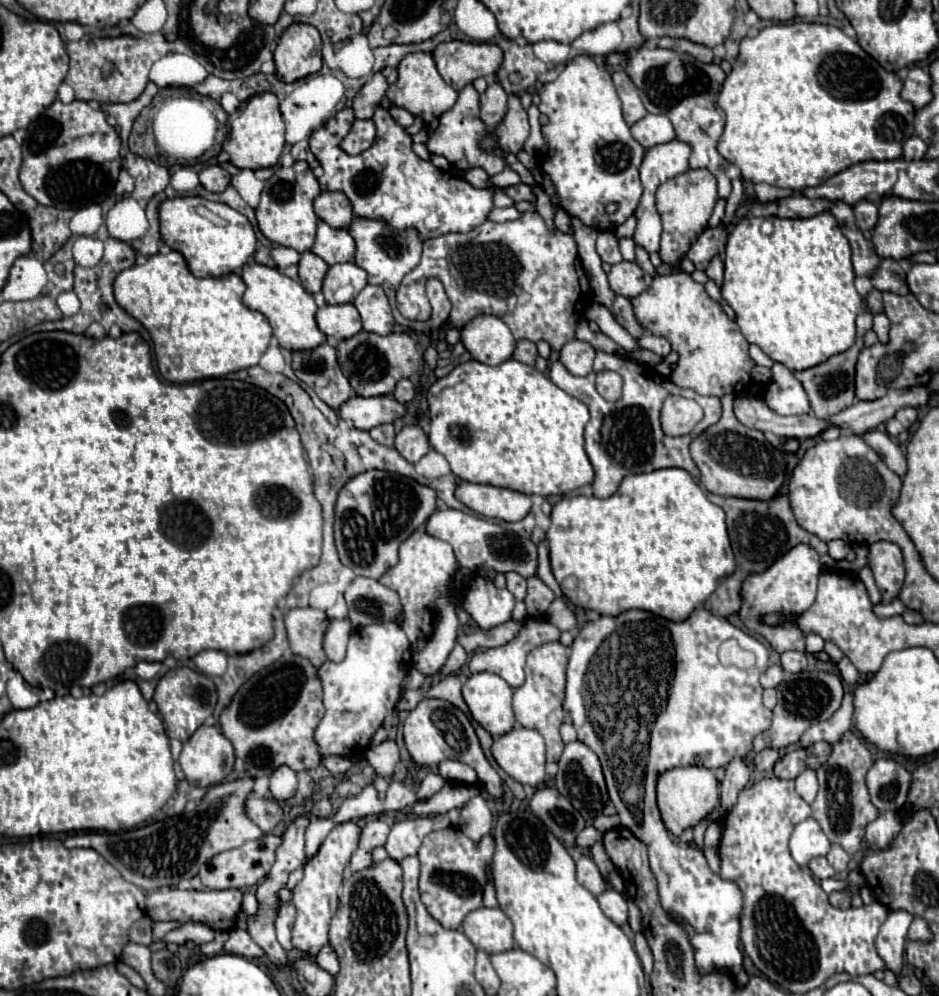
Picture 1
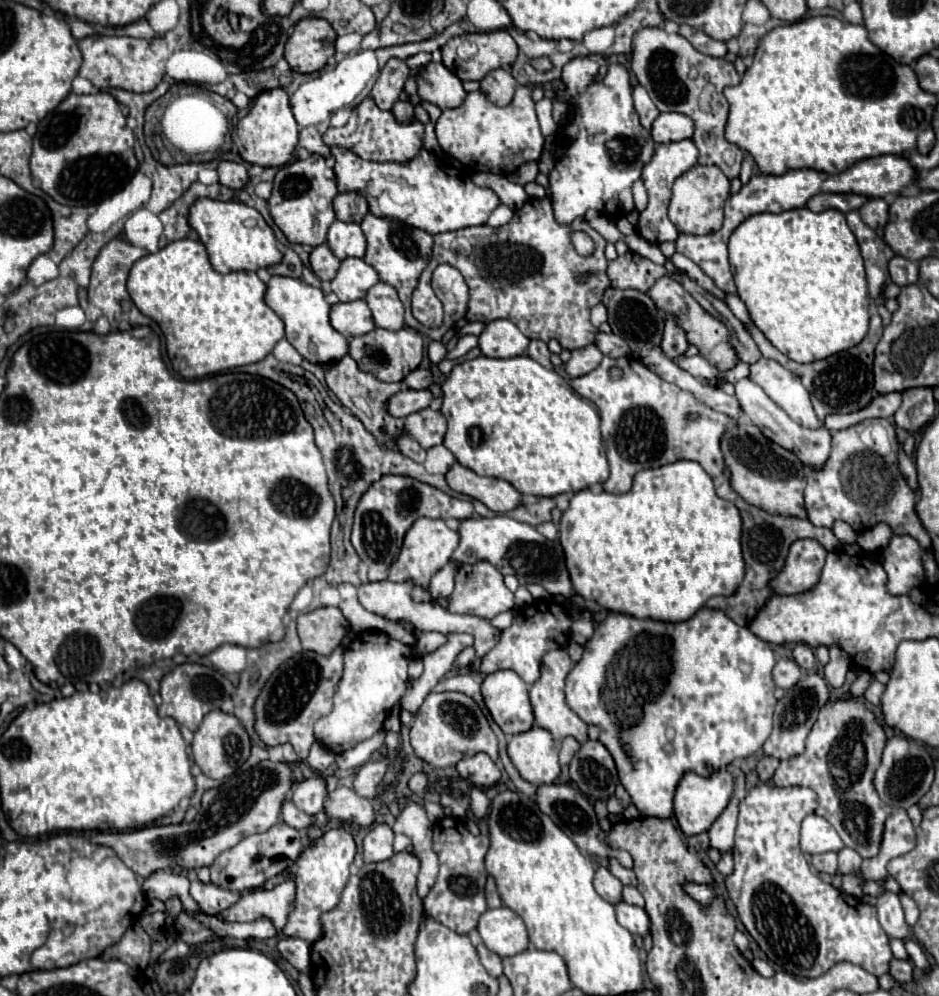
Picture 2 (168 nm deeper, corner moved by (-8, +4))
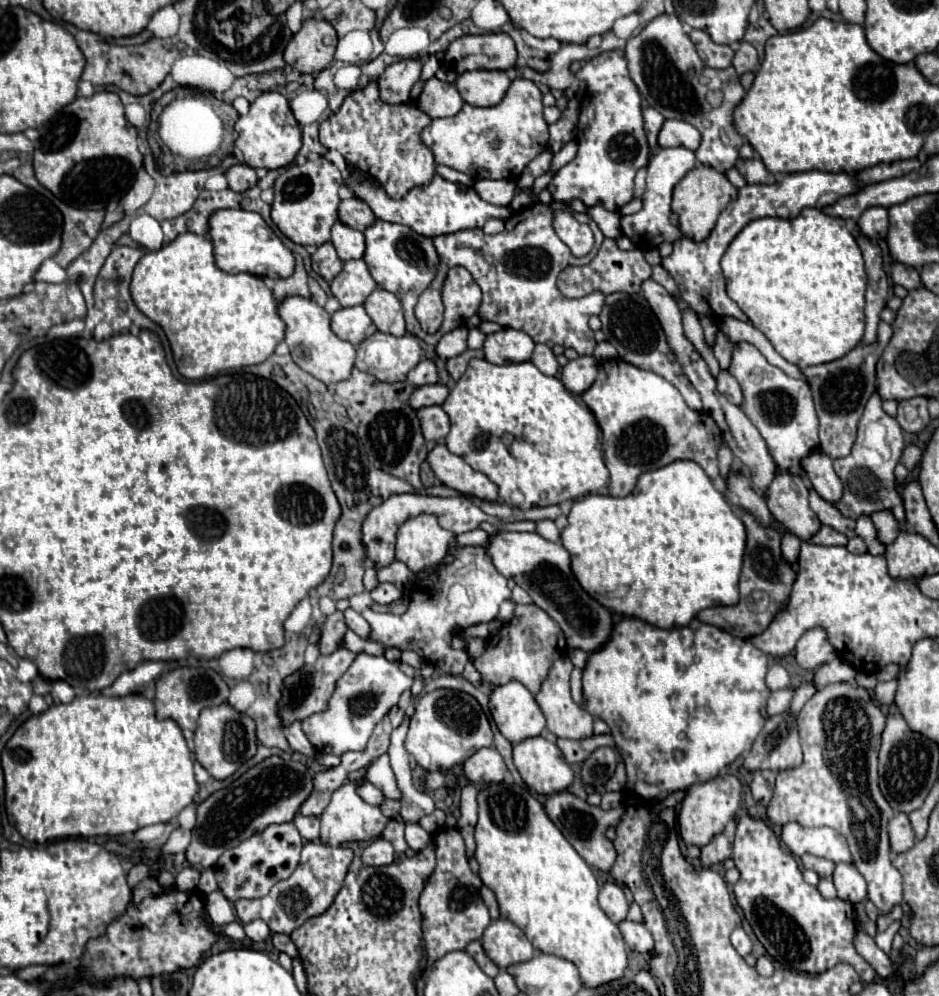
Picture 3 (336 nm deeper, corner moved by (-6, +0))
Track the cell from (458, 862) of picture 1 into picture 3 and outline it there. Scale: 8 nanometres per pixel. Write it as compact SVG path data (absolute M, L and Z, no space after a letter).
M438 829L434 833L436 839L436 859L438 865L434 873L428 879L428 885L424 887L420 895L420 913L424 915L424 949L426 949L426 963L432 965L442 955L464 949L470 941L480 939L484 929L490 925L488 907L484 905L480 897L482 881L478 875L472 873L468 859L466 859L466 847L464 839L458 829Z

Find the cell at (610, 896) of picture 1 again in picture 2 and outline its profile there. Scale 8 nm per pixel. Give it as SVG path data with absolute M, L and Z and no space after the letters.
M618 901L614 905L614 909L616 909L618 923L622 927L626 927L630 933L638 933L638 935L646 935L648 933L650 919L648 919L648 915L646 915L646 911L642 907L630 905L626 901Z

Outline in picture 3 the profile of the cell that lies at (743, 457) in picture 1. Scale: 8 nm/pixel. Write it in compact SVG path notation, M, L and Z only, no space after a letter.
M778 473L766 493L772 515L802 541L810 539L822 527L808 505L808 489L798 475Z

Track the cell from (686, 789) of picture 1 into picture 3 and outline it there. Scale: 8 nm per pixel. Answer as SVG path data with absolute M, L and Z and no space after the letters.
M720 775L714 777L706 783L696 783L692 787L688 787L688 793L682 801L682 809L678 815L678 825L680 825L680 835L684 839L686 845L696 845L696 847L704 847L712 841L712 837L720 835L728 821L732 821L736 817L736 811L740 809L740 781L734 775Z

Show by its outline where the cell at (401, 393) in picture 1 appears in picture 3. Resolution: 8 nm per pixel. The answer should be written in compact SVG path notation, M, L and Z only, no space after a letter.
M422 359L410 373L406 379L412 387L422 387L422 385L430 385L430 383L438 383L438 373L436 373L436 365L432 359Z

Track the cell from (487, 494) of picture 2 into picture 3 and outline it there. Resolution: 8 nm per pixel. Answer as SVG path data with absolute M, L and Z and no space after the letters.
M442 441L434 445L426 461L442 485L462 495L470 495L486 501L494 501L498 497L498 487L486 475L474 471L462 457L450 453Z

